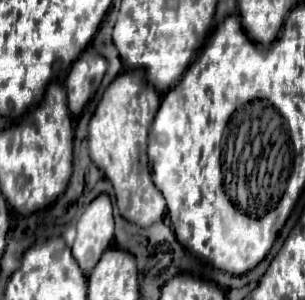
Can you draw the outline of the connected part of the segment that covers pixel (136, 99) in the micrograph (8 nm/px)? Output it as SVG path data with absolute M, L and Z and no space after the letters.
M126 70L110 82L88 124L88 146L92 162L114 184L120 214L126 220L140 224L142 228L152 226L156 220L164 220L166 216L164 196L150 178L148 158L146 158L148 130L158 106L160 106L160 94L156 92L156 88L148 84L146 72Z

